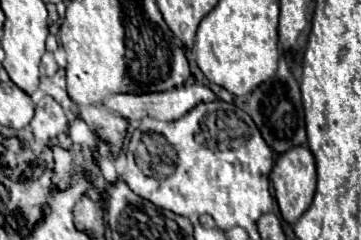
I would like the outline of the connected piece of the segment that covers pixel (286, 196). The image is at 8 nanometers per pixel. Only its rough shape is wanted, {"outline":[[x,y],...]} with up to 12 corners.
{"outline":[[311,150],[279,156],[271,184],[283,220],[311,206],[317,170]]}

